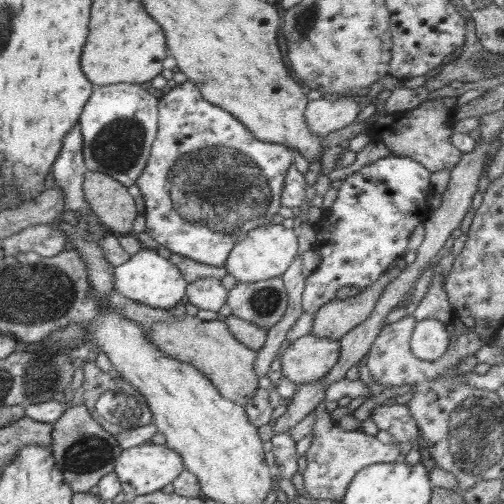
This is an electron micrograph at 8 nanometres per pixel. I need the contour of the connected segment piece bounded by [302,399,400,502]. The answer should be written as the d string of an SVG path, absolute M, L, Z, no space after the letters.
M326 399L320 401L313 410L316 416L312 434L312 443L306 451L307 466L302 473L304 490L314 499L342 501L348 491L352 478L370 464L388 463L400 460L400 448L381 443L376 435L352 428L338 427L338 422L332 422L332 416L326 411Z

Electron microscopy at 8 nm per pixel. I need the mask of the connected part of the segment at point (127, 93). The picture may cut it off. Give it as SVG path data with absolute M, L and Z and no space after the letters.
M138 83L96 85L78 122L84 135L82 154L87 170L108 174L125 187L136 184L158 132L158 100L158 93Z

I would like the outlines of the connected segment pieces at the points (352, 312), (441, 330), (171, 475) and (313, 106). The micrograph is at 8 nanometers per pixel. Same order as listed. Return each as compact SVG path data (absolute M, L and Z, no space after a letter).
M403 258L396 259L381 278L356 296L345 299L334 298L320 306L314 314L311 334L320 338L339 341L347 332L364 322L378 304L380 294L407 268Z
M436 318L415 322L412 328L411 352L422 362L439 360L446 353L449 338L446 326Z
M141 444L132 448L122 450L118 456L114 471L118 475L122 486L122 493L127 498L134 499L135 496L142 496L150 492L162 491L162 488L168 484L173 484L180 472L184 471L184 461L176 451L168 448L166 445Z
M352 96L326 97L310 101L305 110L306 123L320 138L352 124L363 105Z

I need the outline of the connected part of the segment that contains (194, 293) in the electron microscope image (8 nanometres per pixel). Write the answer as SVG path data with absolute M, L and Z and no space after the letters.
M198 278L188 284L186 296L190 304L199 309L218 312L227 302L228 291L221 284L220 279Z

